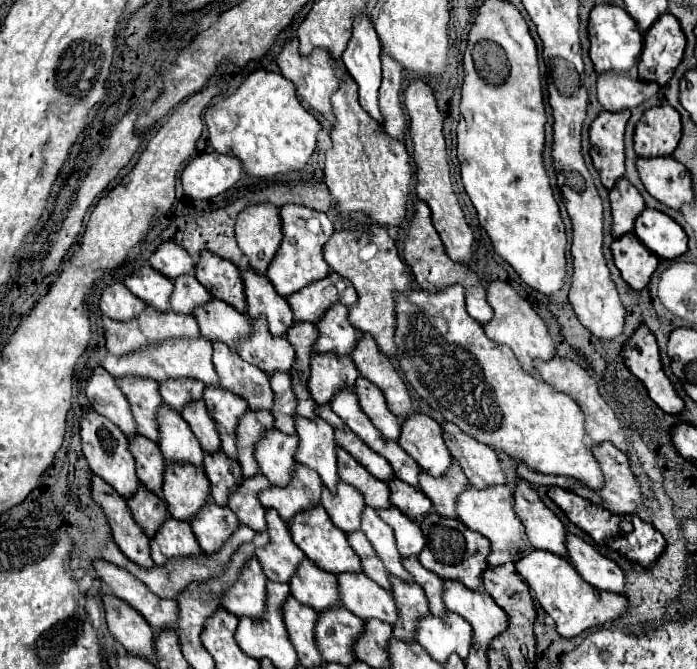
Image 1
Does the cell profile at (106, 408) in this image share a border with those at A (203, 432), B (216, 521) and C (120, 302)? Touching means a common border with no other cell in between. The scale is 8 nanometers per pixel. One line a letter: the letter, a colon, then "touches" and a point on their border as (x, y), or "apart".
A: apart
B: apart
C: apart

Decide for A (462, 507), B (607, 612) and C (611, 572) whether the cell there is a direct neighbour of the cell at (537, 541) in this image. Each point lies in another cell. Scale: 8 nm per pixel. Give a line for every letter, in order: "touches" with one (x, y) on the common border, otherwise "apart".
A: touches (518, 516)
B: touches (549, 551)
C: touches (564, 544)

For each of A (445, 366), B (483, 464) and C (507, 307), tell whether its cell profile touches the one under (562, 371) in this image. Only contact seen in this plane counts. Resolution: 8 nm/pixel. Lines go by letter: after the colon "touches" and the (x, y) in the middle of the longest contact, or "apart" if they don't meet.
A: touches (572, 400)
B: apart
C: touches (541, 359)

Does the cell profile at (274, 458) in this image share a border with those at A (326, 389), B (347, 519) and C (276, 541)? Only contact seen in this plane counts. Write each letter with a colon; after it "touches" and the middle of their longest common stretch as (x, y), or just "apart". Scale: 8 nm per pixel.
A: apart
B: apart
C: apart

